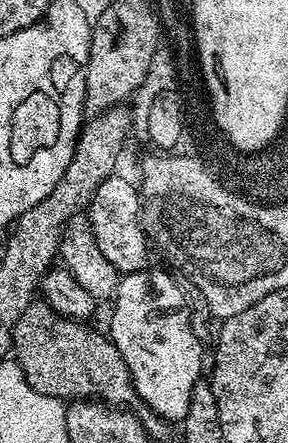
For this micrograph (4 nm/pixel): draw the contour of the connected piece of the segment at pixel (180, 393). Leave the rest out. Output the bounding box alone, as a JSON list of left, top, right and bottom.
[109,268,204,424]

